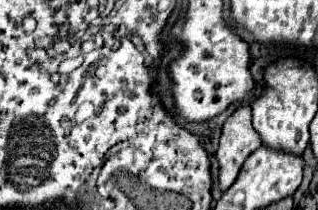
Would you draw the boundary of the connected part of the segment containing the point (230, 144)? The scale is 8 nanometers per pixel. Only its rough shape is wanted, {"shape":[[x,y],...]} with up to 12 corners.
{"shape":[[250,107],[224,123],[216,159],[220,191],[236,181],[244,161],[260,147]]}

